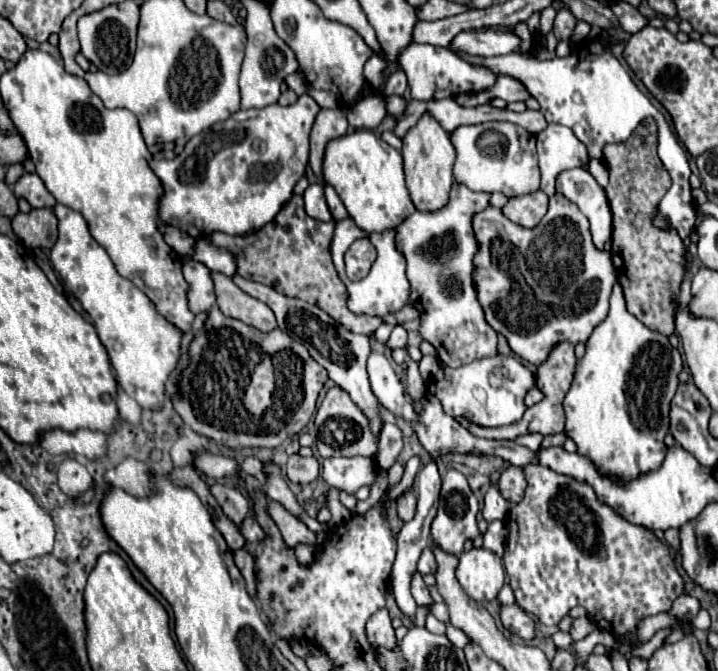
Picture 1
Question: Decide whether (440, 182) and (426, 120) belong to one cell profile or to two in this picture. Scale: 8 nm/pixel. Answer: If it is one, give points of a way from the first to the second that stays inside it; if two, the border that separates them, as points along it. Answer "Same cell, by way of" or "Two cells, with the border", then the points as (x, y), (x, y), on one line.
Same cell, by way of (436, 180)

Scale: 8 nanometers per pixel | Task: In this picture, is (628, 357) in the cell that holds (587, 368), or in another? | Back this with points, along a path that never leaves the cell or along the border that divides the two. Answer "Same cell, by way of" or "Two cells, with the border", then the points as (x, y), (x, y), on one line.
Same cell, by way of (607, 360)

